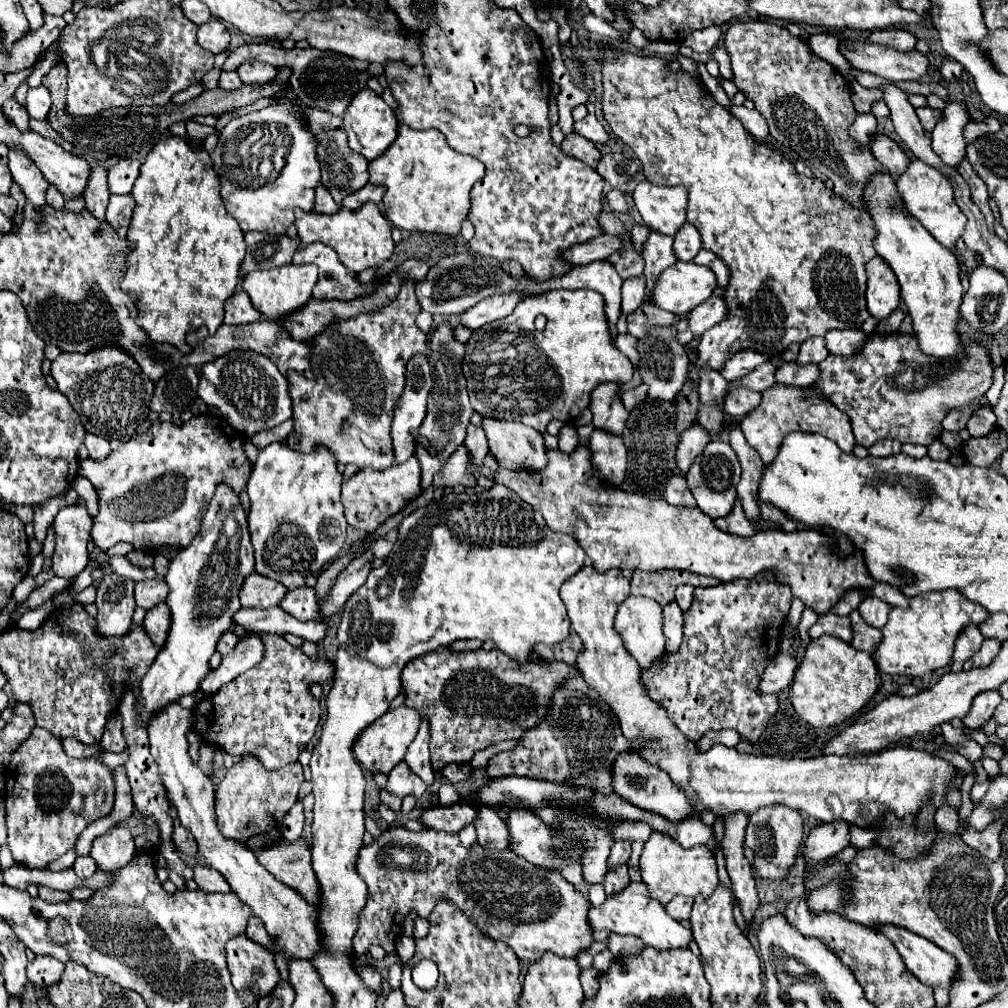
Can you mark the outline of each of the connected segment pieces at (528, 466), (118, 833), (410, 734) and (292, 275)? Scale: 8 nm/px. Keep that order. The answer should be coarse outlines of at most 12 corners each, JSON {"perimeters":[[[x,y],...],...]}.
{"perimeters":[[[484,419],[490,453],[510,471],[548,465],[542,433]],[[126,827],[94,839],[90,857],[102,871],[126,867],[136,853]],[[406,705],[370,723],[352,751],[370,773],[388,775],[416,737]],[[316,265],[244,275],[242,289],[268,319],[300,309],[316,285]]]}

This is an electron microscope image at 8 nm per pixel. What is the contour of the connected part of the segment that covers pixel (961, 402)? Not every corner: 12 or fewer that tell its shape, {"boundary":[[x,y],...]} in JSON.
{"boundary":[[870,335],[812,385],[856,443],[930,445],[952,407],[986,395],[992,365]]}

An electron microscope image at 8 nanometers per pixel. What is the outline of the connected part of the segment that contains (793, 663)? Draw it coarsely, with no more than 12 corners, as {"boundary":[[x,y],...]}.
{"boundary":[[778,653],[762,675],[760,691],[780,693],[792,683],[798,661]]}

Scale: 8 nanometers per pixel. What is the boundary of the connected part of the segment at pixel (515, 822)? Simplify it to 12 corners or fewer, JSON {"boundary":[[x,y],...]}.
{"boundary":[[512,809],[512,851],[578,887],[580,849],[532,811]]}

